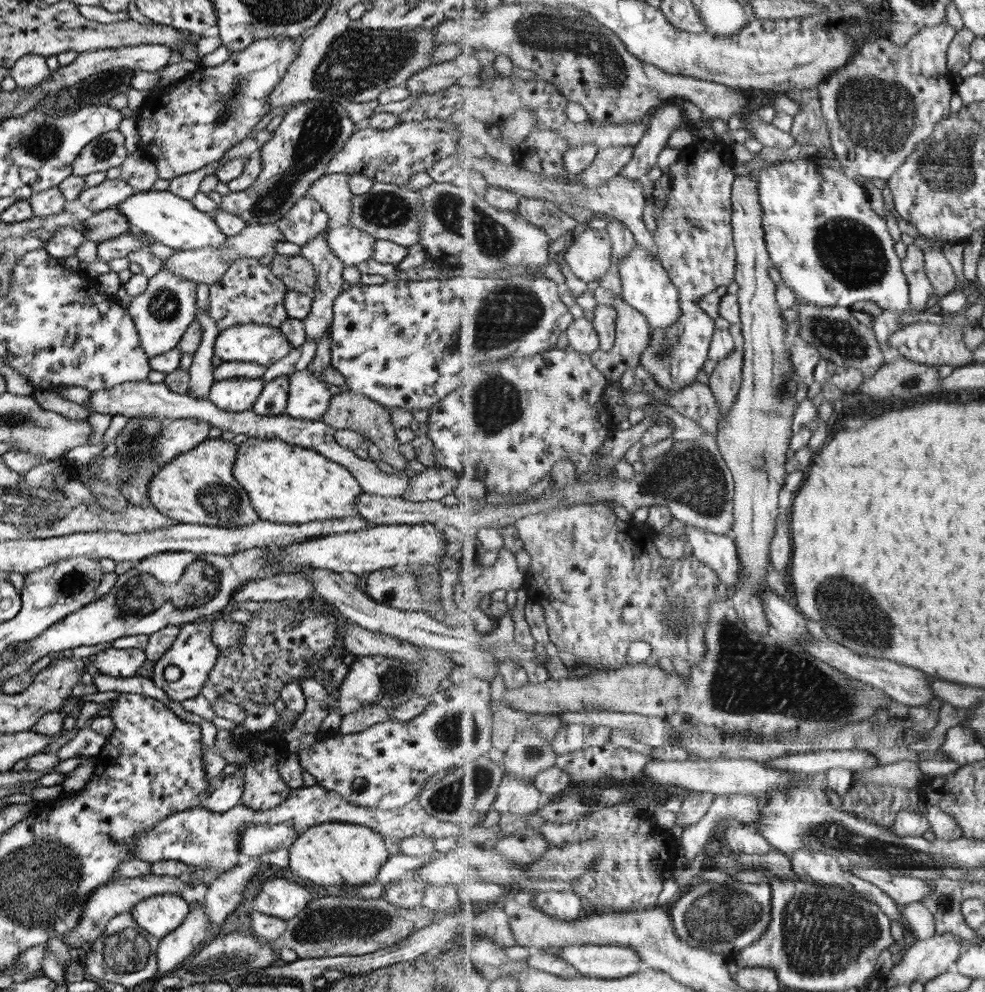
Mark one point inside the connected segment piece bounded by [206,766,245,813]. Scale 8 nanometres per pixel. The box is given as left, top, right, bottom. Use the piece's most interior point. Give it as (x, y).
(225, 797)

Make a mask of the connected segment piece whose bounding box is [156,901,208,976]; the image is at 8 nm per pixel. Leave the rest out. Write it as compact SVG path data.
M189 902L190 909L174 931L160 938L156 950L156 976L167 974L206 942L208 920L202 904Z

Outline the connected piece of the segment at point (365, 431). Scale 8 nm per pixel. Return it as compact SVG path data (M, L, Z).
M342 389L340 393L330 396L328 408L320 421L334 430L347 429L369 439L379 450L382 461L390 464L394 469L402 471L408 460L398 450L399 444L394 433L395 430L389 423L390 413L389 408L380 406L362 394Z

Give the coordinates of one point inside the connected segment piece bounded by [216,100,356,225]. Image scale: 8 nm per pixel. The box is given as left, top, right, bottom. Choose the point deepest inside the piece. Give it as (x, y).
(312, 132)

